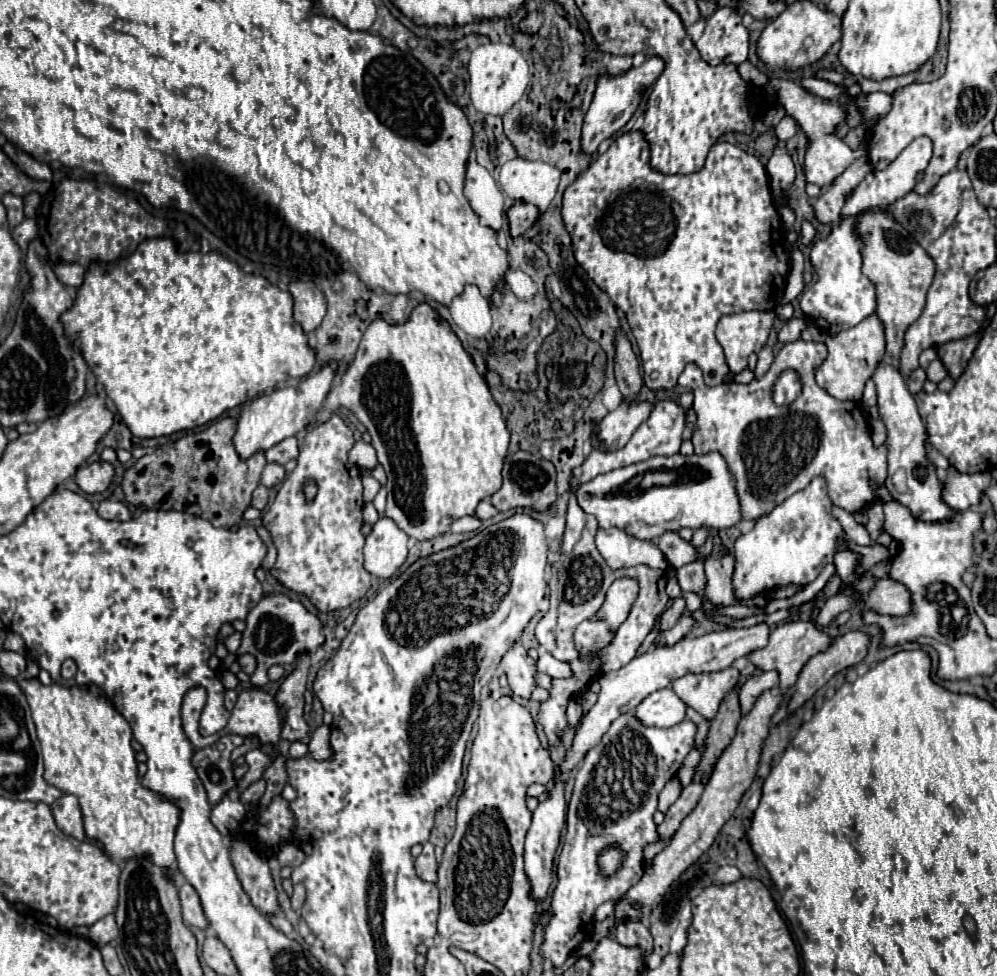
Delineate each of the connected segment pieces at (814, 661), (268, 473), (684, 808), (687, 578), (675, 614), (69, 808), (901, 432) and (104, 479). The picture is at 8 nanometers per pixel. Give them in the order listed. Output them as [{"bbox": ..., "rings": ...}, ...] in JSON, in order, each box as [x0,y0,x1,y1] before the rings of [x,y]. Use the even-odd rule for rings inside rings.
[{"bbox":[788,632,868,714],"rings":[[[848,632],[838,636],[828,650],[814,654],[798,674],[794,694],[788,702],[788,714],[794,714],[806,700],[810,700],[834,674],[856,666],[864,660],[868,636],[862,632]]]},{"bbox":[260,464,286,488],"rings":[[[266,464],[264,472],[262,472],[262,478],[260,478],[260,484],[266,486],[266,488],[274,488],[274,486],[280,484],[284,478],[286,478],[284,466],[280,466],[280,464]]]},{"bbox":[658,782,706,838],"rings":[[[692,782],[692,784],[688,784],[688,786],[682,790],[680,798],[668,808],[666,820],[658,826],[658,828],[660,828],[660,838],[670,838],[670,836],[678,830],[680,822],[682,822],[682,820],[694,810],[694,806],[698,804],[704,788],[706,788],[704,782]]]},{"bbox":[676,562,708,602],"rings":[[[692,562],[676,570],[678,584],[684,592],[694,592],[698,594],[704,602],[708,602],[704,590],[706,590],[706,576],[704,576],[704,564],[702,562]]]},{"bbox":[660,600,686,632],"rings":[[[674,600],[672,602],[672,606],[662,614],[662,618],[660,618],[660,632],[662,630],[670,630],[676,622],[678,622],[678,618],[682,616],[682,612],[684,612],[686,608],[684,608],[684,600]]]},{"bbox":[52,794,86,840],"rings":[[[64,794],[60,800],[56,800],[52,806],[52,814],[56,818],[56,826],[70,836],[76,836],[78,840],[86,840],[84,828],[82,828],[82,814],[76,796]]]},{"bbox":[872,362,954,522],"rings":[[[882,362],[876,370],[876,374],[872,376],[876,382],[876,390],[878,390],[878,412],[880,412],[880,420],[886,426],[886,448],[888,448],[888,474],[894,474],[896,470],[904,468],[906,476],[908,476],[908,494],[898,494],[890,482],[890,478],[886,478],[886,488],[890,492],[890,496],[900,502],[902,506],[906,506],[910,510],[910,514],[922,522],[942,522],[942,520],[950,520],[954,510],[942,500],[942,492],[944,492],[944,482],[938,478],[936,474],[936,466],[934,462],[928,458],[928,432],[926,426],[918,414],[914,396],[908,392],[908,386],[902,378],[902,374]]]},{"bbox":[74,462,114,494],"rings":[[[92,462],[88,466],[82,466],[74,480],[86,494],[100,494],[110,488],[114,476],[114,468],[108,462]]]}]

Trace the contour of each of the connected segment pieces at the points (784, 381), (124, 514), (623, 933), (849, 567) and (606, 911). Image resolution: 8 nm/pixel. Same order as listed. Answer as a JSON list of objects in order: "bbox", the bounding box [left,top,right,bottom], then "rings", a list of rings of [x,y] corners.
[{"bbox":[774,372,800,404],"rings":[[[784,372],[774,388],[776,404],[790,404],[800,394],[800,382],[796,372]]]},{"bbox":[98,500,132,522],"rings":[[[102,500],[100,508],[98,508],[98,514],[104,520],[116,520],[116,522],[132,520],[132,514],[130,514],[128,506],[122,504],[122,502],[114,502],[114,500]]]},{"bbox":[616,918,652,954],"rings":[[[622,918],[618,922],[618,930],[616,930],[616,940],[624,946],[640,946],[644,950],[644,954],[650,954],[652,950],[652,936],[650,930],[640,922],[640,920],[632,920],[632,918]]]},{"bbox":[834,550,858,584],"rings":[[[852,550],[838,552],[834,558],[834,564],[836,564],[836,574],[844,580],[844,584],[854,584],[858,580],[858,576],[854,574],[854,568],[858,564],[858,556]]]},{"bbox":[594,898,620,922],"rings":[[[620,898],[618,900],[612,900],[612,902],[606,902],[606,904],[602,904],[602,906],[598,906],[596,908],[596,912],[594,912],[594,920],[596,922],[602,922],[606,916],[610,916],[612,912],[614,912],[614,906],[620,902]]]}]

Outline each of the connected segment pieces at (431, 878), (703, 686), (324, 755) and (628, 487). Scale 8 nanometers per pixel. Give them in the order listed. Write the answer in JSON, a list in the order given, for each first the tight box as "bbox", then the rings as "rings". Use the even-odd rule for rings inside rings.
[{"bbox":[414,842,436,882],"rings":[[[430,842],[424,844],[424,850],[422,854],[416,858],[414,862],[414,868],[416,868],[416,874],[426,880],[426,882],[436,882],[436,858],[434,858],[434,846]]]},{"bbox":[674,668,738,720],"rings":[[[726,668],[710,674],[688,674],[674,682],[674,692],[686,702],[686,706],[694,708],[706,720],[712,720],[718,712],[718,704],[724,698],[728,688],[738,684],[738,670]]]},{"bbox":[308,726,332,760],"rings":[[[320,726],[308,744],[310,756],[314,760],[330,760],[332,758],[332,748],[330,748],[330,726]]]},{"bbox":[576,452,740,540],"rings":[[[712,452],[708,456],[696,458],[684,458],[680,454],[676,456],[654,456],[646,462],[632,464],[626,468],[612,470],[608,474],[600,474],[590,482],[584,482],[576,488],[576,500],[578,506],[592,514],[598,520],[600,528],[620,528],[630,536],[636,536],[640,540],[654,540],[662,536],[666,530],[678,530],[678,528],[700,528],[708,526],[714,530],[730,528],[740,522],[740,504],[736,500],[736,490],[732,484],[732,474],[728,472],[728,466],[724,458],[718,452]],[[698,466],[700,478],[688,478],[688,480],[676,480],[670,486],[644,486],[642,478],[648,472],[664,470],[664,472],[678,472],[680,468],[692,468]]]}]

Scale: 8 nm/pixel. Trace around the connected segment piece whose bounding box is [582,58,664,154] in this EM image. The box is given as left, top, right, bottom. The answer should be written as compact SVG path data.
M648 58L642 66L630 68L624 74L618 74L618 76L602 74L598 78L594 100L590 104L590 110L584 116L584 126L582 126L582 148L584 148L584 152L588 152L588 154L596 152L602 140L614 136L632 118L632 114L638 108L644 92L654 84L654 80L662 74L662 70L664 70L662 58Z

